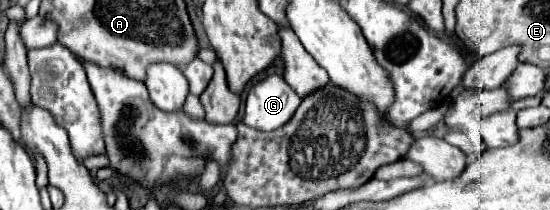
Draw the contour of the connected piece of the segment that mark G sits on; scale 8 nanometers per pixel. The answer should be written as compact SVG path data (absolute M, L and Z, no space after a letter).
M270 75L250 89L242 121L258 131L280 129L294 117L300 101L282 77Z

